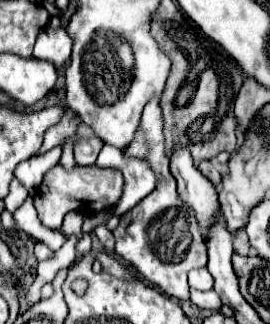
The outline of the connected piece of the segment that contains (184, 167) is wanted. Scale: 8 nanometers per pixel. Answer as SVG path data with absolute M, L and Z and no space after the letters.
M177 147L171 155L171 173L177 181L179 197L183 199L183 203L195 209L195 217L199 221L203 241L207 241L207 225L211 225L211 217L219 213L219 201L217 201L215 187L195 167L191 153L183 147Z

